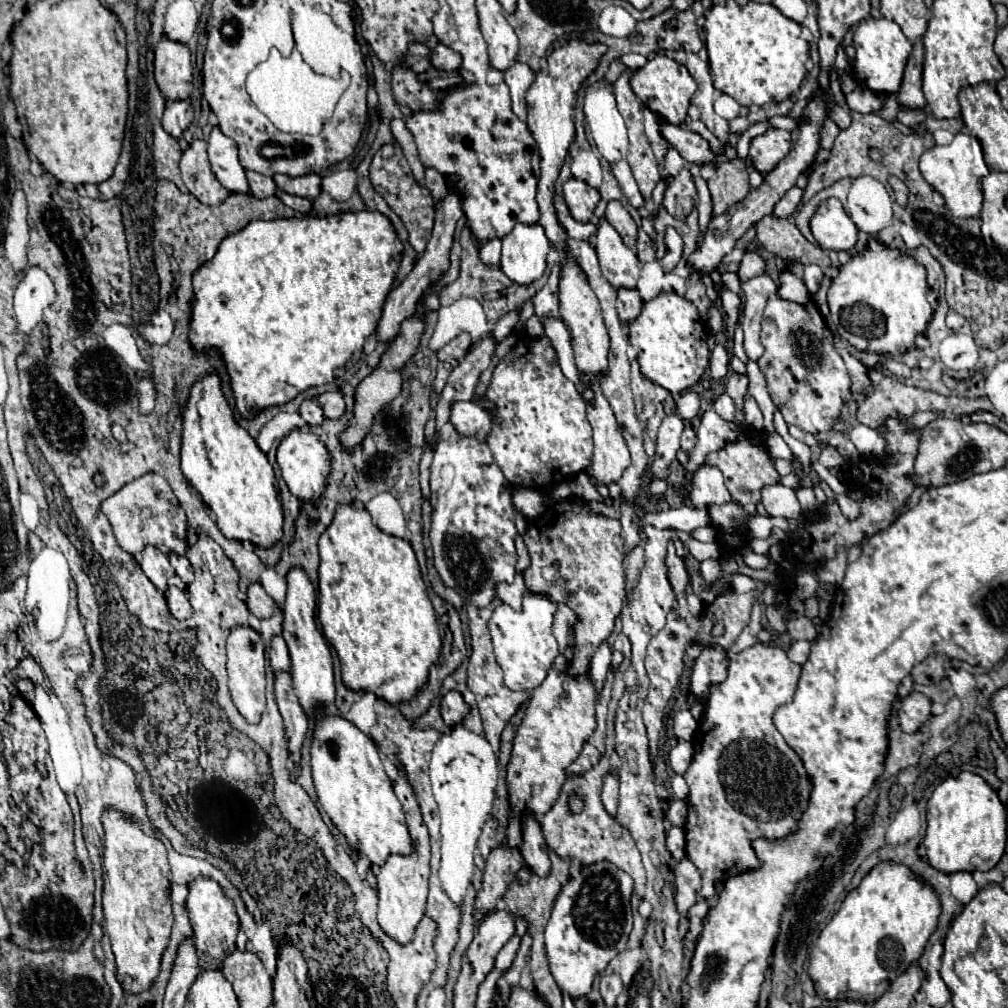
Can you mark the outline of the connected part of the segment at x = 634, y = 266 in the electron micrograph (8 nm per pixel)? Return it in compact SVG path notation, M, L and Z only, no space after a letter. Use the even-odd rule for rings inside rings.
M600 218L598 222L596 254L600 260L602 274L614 288L636 286L636 280L640 276L640 262L634 250L624 246L622 238L606 218Z

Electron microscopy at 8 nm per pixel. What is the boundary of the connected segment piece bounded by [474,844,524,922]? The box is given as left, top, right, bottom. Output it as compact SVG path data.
M500 844L498 848L494 848L494 852L490 852L490 856L486 858L484 884L482 884L480 894L476 896L474 918L478 922L484 920L488 910L496 908L496 902L504 896L508 884L516 880L516 872L522 866L524 866L524 860L518 848Z

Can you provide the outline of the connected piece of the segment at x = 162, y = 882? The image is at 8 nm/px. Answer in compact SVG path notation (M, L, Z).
M110 806L104 808L100 820L104 828L102 904L106 934L112 942L122 988L126 992L140 992L146 990L158 974L160 958L168 946L174 924L170 900L170 864L164 844L158 838L146 836L134 816Z

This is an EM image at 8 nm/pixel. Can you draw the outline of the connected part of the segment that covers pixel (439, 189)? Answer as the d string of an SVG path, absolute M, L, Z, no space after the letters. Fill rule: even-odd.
M426 168L426 186L432 192L434 200L442 200L446 196L446 180L436 168Z

